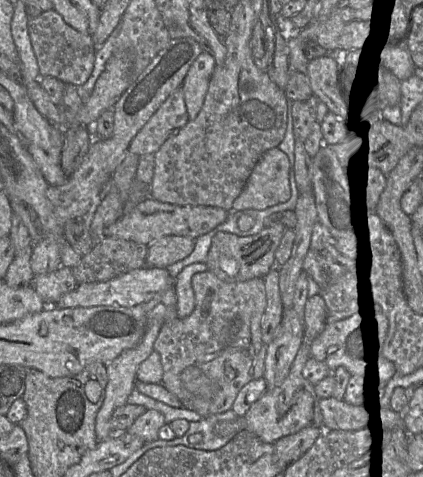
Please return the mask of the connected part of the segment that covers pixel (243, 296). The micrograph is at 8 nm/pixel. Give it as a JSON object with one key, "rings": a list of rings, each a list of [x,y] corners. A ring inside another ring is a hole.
{"rings":[[[206,270],[204,272],[198,272],[192,277],[192,287],[195,295],[195,308],[193,312],[186,318],[174,318],[172,320],[165,321],[161,326],[161,329],[157,335],[157,338],[153,344],[153,350],[157,352],[160,356],[161,365],[163,369],[161,384],[172,394],[174,394],[182,406],[188,410],[194,411],[200,414],[201,417],[208,417],[214,414],[219,414],[231,409],[233,402],[237,396],[239,390],[248,382],[262,378],[264,372],[264,355],[265,355],[265,344],[260,339],[260,320],[265,309],[265,293],[264,293],[264,283],[262,278],[252,278],[249,280],[241,282],[225,282],[220,280],[213,272]],[[188,366],[196,366],[203,373],[205,373],[213,382],[218,386],[217,393],[211,398],[199,398],[188,392],[182,382],[181,373]]]}

